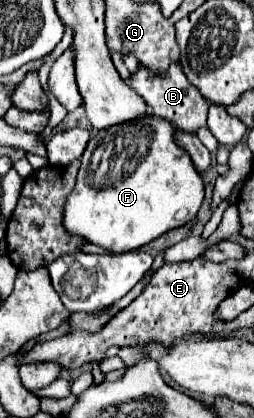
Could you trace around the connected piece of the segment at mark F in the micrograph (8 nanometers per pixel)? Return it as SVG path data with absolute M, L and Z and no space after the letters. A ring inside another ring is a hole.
M153 114L97 130L83 156L77 186L65 204L65 228L111 252L135 250L157 236L191 222L203 202L203 182L185 150L175 142L175 126Z

